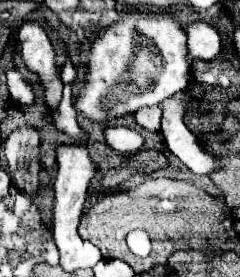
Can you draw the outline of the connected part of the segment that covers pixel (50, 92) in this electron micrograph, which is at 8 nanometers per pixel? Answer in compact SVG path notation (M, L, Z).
M25 23L19 29L19 43L21 43L21 57L25 67L39 75L39 83L45 91L45 105L49 109L57 109L61 101L61 67L57 65L55 49L43 27L37 23Z

